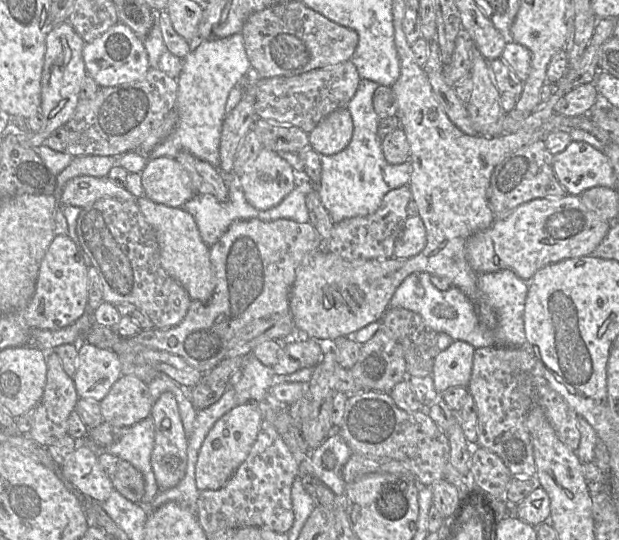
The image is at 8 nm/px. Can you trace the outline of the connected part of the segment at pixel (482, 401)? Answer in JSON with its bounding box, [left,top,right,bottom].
[467,346,581,477]

